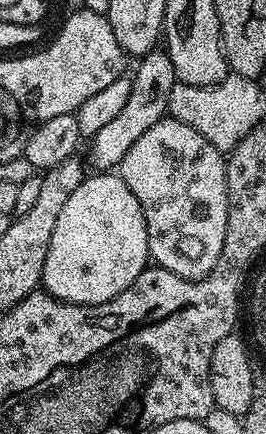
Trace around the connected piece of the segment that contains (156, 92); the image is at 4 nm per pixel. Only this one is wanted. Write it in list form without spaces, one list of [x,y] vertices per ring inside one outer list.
[[[155,48],[137,59],[138,71],[130,78],[128,104],[124,104],[121,112],[108,123],[100,132],[90,139],[89,165],[98,172],[110,172],[118,168],[124,160],[125,153],[136,140],[143,136],[154,124],[167,117],[169,108],[169,93],[176,83],[172,60],[166,55],[165,49]]]

